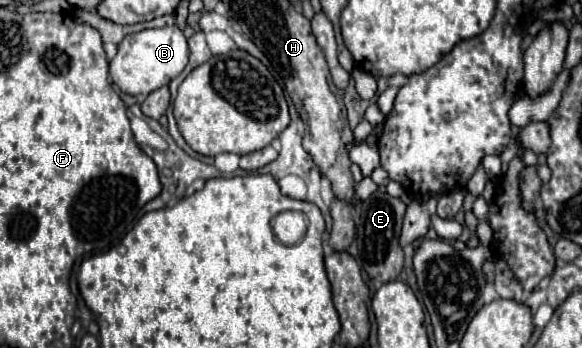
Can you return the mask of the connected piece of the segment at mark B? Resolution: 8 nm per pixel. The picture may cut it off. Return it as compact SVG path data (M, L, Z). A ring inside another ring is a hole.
M177 26L149 28L123 38L123 42L119 44L119 52L109 62L109 74L121 92L127 92L131 96L149 96L153 90L167 86L175 76L179 76L187 66L187 60L187 38Z

